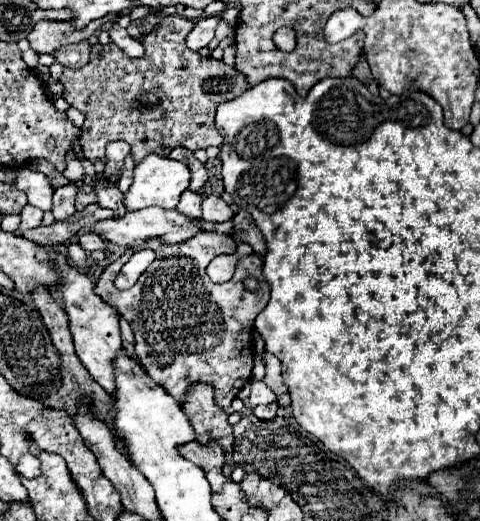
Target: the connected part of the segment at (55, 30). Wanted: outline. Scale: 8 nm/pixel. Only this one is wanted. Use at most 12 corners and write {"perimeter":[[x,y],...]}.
{"perimeter":[[104,19],[72,29],[60,21],[40,21],[28,43],[36,53],[80,43],[104,25]]}

